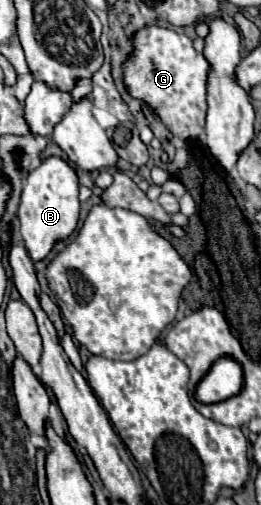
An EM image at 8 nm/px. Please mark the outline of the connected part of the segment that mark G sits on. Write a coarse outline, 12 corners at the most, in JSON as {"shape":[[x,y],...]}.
{"shape":[[148,26],[124,64],[128,92],[184,142],[200,140],[210,64]]}

